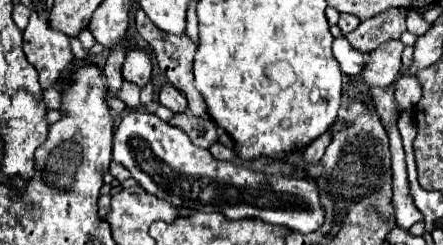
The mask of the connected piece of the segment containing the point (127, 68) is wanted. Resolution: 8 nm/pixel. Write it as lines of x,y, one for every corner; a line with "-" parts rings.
141,49
129,51
123,63
123,79
137,87
145,87
151,79
151,55

